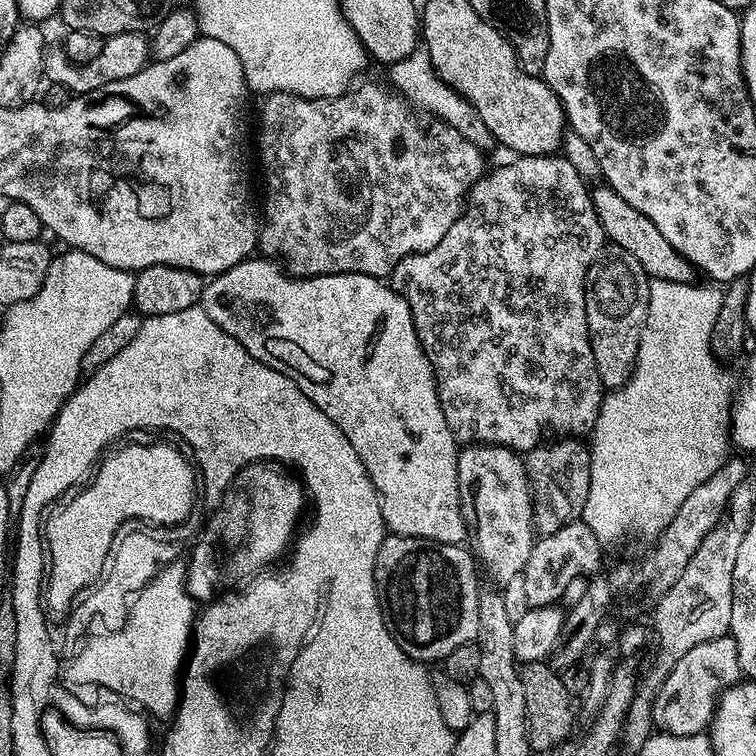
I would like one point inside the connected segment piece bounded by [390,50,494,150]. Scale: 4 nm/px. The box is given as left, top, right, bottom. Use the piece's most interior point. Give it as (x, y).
(415, 78)

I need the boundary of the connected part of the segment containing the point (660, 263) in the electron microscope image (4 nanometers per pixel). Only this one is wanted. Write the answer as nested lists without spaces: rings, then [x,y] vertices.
[[[607,186],[593,187],[591,194],[594,214],[598,214],[598,222],[605,237],[611,243],[622,246],[622,250],[627,250],[642,265],[642,270],[648,277],[683,284],[693,283],[697,279],[698,269],[685,256],[678,254],[670,246],[670,242],[666,242],[666,238],[658,231],[658,226],[654,226],[654,222],[650,222],[650,218],[646,218],[642,210],[634,210],[634,206],[630,206],[630,202],[622,198],[622,194]]]

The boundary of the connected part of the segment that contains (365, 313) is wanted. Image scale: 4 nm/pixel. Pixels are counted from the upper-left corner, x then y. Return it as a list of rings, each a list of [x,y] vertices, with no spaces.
[[[256,259],[243,260],[238,266],[211,277],[205,283],[204,293],[200,299],[204,313],[219,328],[226,330],[226,334],[230,334],[230,338],[237,340],[251,356],[258,358],[258,362],[262,362],[292,379],[298,386],[298,390],[302,390],[302,394],[306,394],[306,398],[310,402],[314,402],[314,406],[318,410],[322,410],[324,417],[330,422],[334,422],[334,426],[338,426],[338,430],[342,430],[342,434],[346,434],[346,438],[350,438],[350,446],[354,446],[354,454],[358,454],[358,458],[362,458],[362,466],[366,466],[366,474],[370,474],[370,482],[374,482],[374,490],[380,499],[384,526],[389,533],[433,540],[439,544],[463,545],[468,536],[468,528],[464,524],[460,491],[458,490],[458,462],[456,461],[458,441],[446,422],[446,414],[442,414],[442,406],[436,393],[436,379],[432,373],[430,362],[422,350],[418,334],[414,330],[414,322],[408,303],[392,289],[391,283],[385,282],[378,276],[367,276],[357,272],[339,272],[333,276],[294,276],[285,271],[275,259]]]

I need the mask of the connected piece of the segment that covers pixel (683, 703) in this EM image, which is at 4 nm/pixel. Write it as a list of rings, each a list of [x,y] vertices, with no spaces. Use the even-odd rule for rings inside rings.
[[[731,634],[714,638],[712,641],[702,642],[694,649],[687,651],[678,659],[669,677],[658,690],[654,698],[652,723],[661,733],[670,736],[699,736],[711,725],[712,716],[716,713],[716,701],[725,688],[741,683],[742,673],[738,662],[738,650]]]

